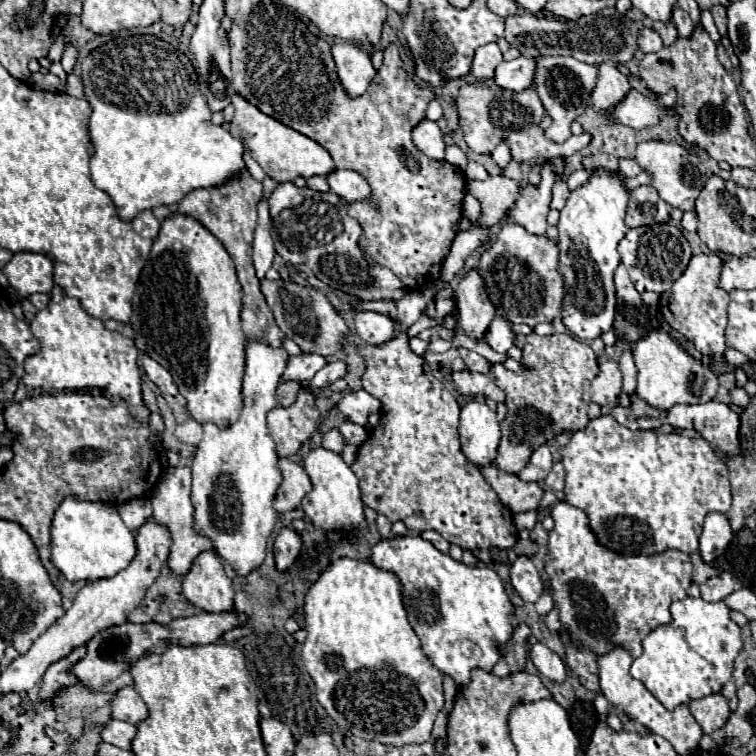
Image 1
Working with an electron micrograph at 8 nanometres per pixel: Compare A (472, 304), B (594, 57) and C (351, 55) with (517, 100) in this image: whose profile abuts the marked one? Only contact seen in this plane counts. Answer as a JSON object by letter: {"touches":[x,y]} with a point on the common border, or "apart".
{"A":"apart","B":"apart","C":"apart"}

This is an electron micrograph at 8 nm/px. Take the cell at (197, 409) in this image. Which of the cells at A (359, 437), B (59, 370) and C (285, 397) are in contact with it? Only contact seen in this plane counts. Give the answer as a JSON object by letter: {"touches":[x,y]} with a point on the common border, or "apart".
{"A":"apart","B":{"touches":[135,345]},"C":"apart"}

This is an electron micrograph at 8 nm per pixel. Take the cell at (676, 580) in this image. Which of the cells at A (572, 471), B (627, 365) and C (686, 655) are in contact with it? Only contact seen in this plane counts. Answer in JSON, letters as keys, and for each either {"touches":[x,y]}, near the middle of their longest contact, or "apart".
{"A":{"touches":[607,546]},"B":"apart","C":{"touches":[658,625]}}

